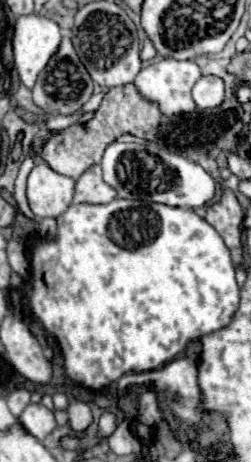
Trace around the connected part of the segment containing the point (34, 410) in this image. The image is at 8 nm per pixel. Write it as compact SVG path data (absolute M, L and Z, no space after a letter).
M28 404L26 410L20 414L18 420L38 440L44 440L56 428L54 412L48 410L48 408L44 408L42 404Z

